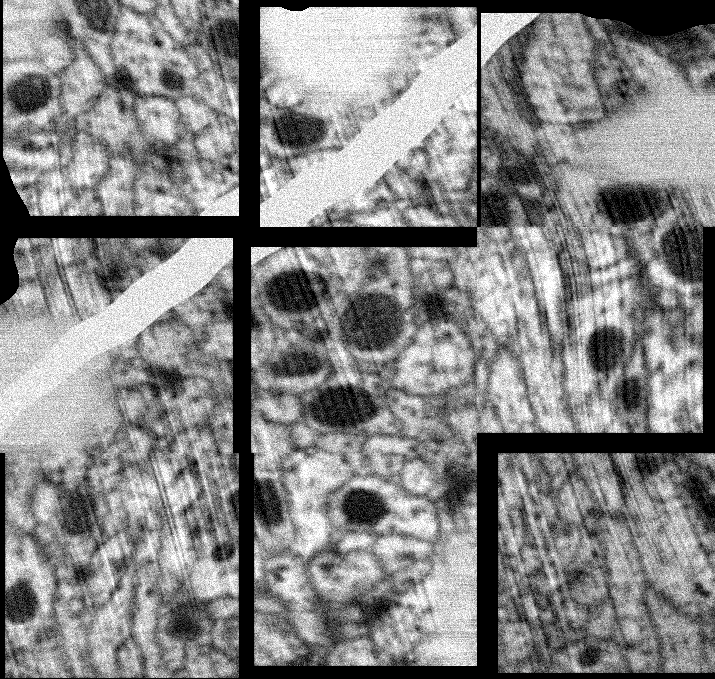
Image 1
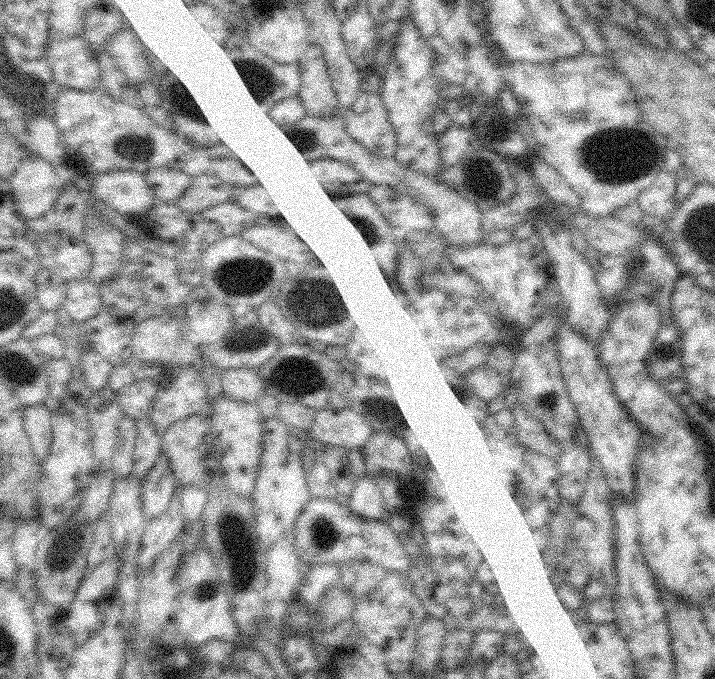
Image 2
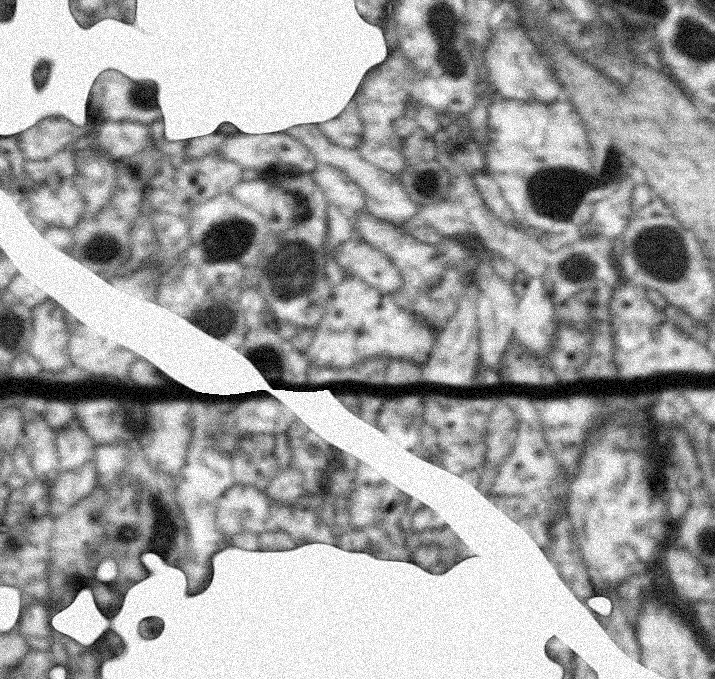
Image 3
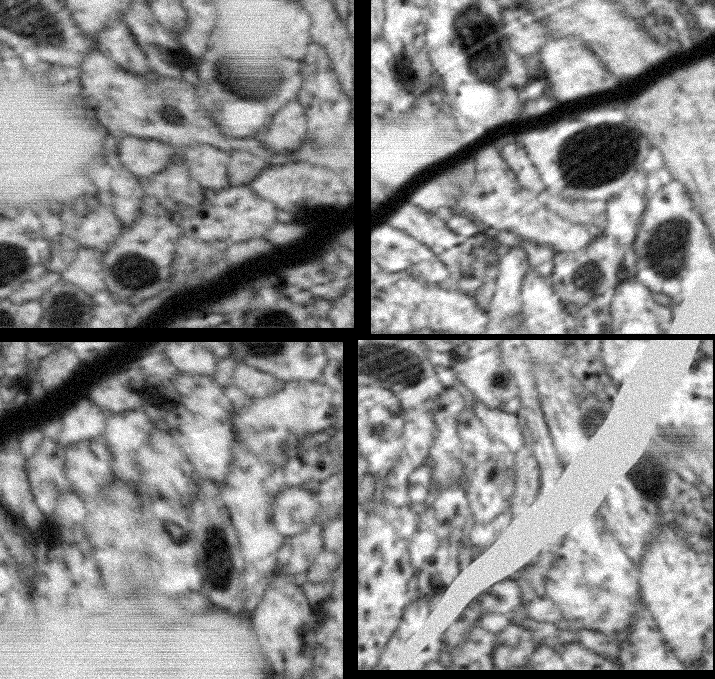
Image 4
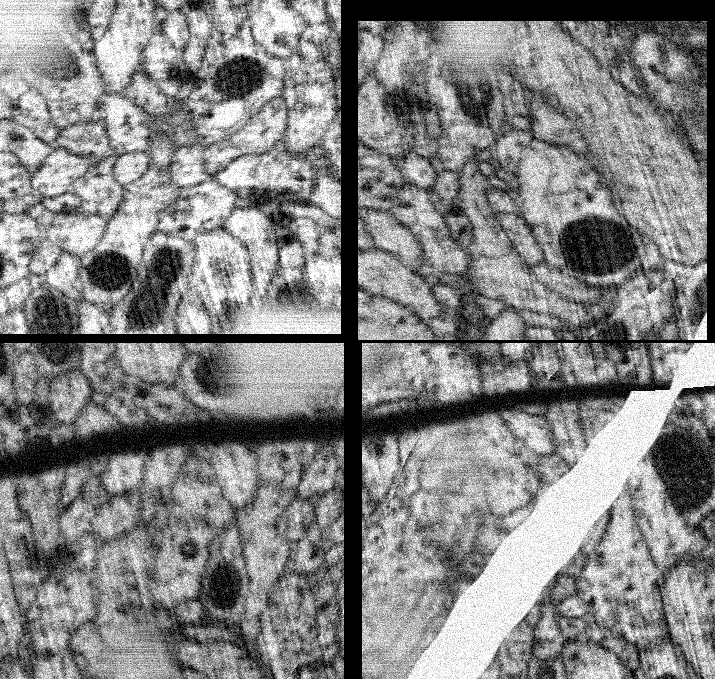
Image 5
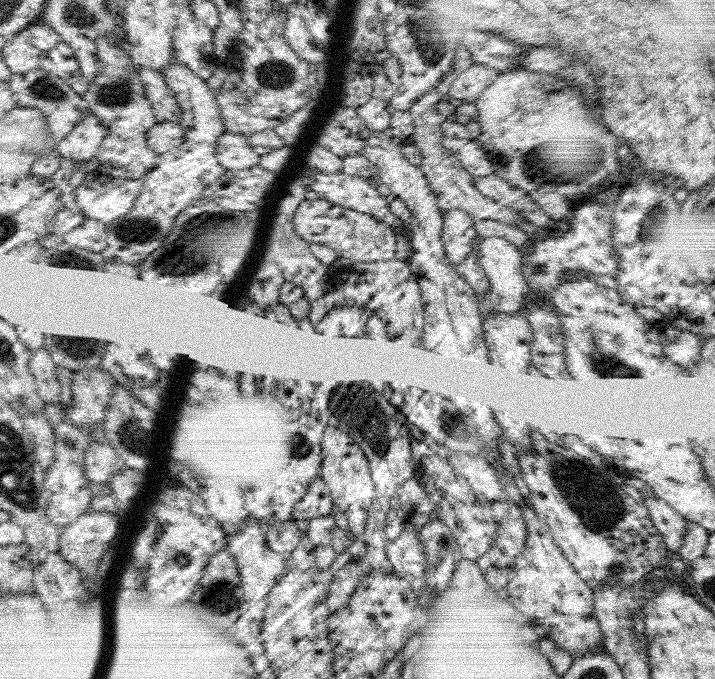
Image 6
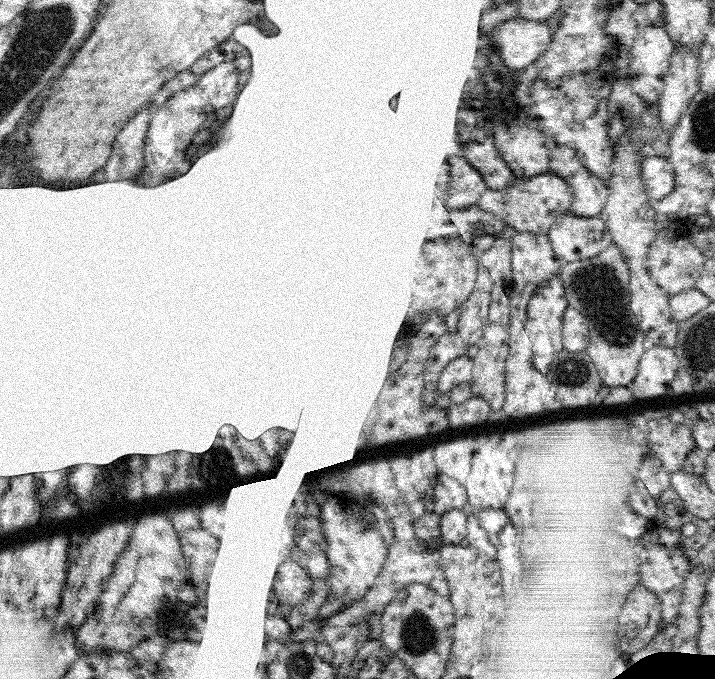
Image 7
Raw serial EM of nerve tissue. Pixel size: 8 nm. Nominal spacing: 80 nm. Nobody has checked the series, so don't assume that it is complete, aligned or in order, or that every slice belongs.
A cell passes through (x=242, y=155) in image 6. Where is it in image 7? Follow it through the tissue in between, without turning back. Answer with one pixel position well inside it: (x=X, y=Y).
(x=588, y=195)

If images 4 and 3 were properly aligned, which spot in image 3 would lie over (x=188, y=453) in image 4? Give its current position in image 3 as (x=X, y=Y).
(x=155, y=467)

